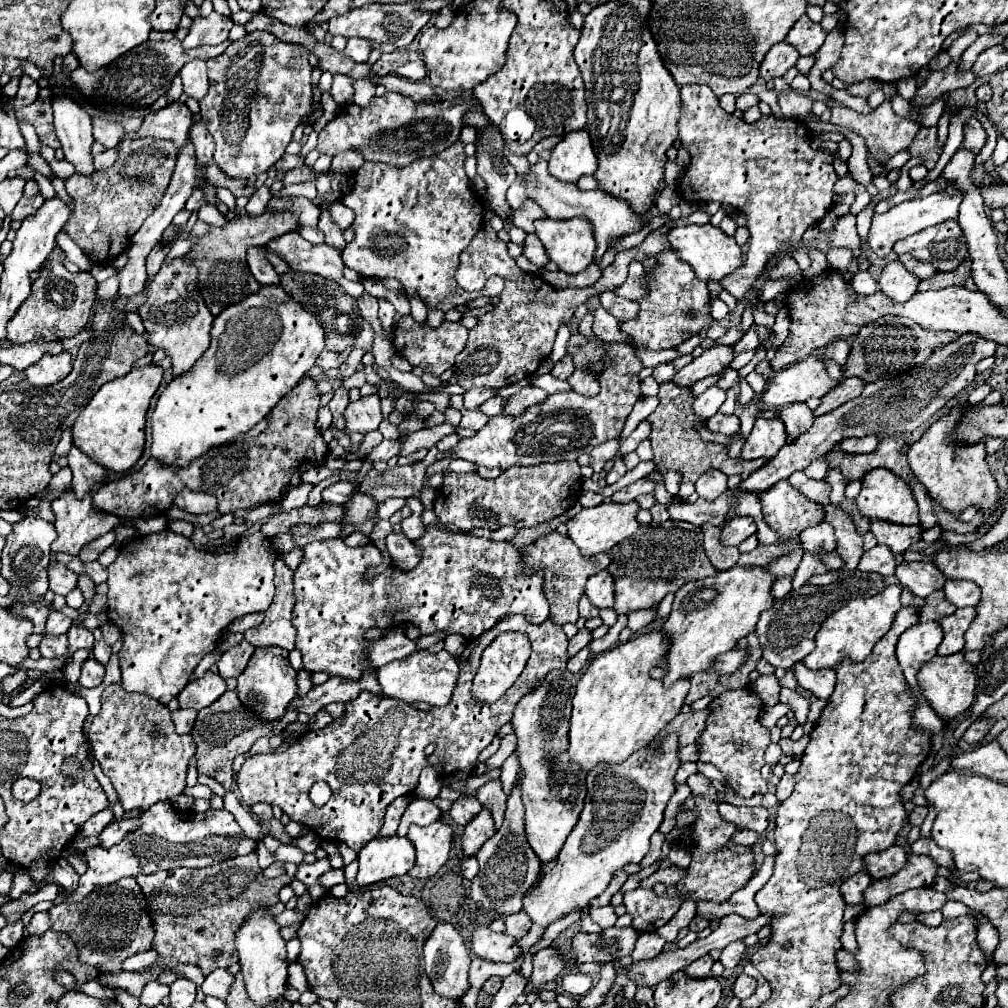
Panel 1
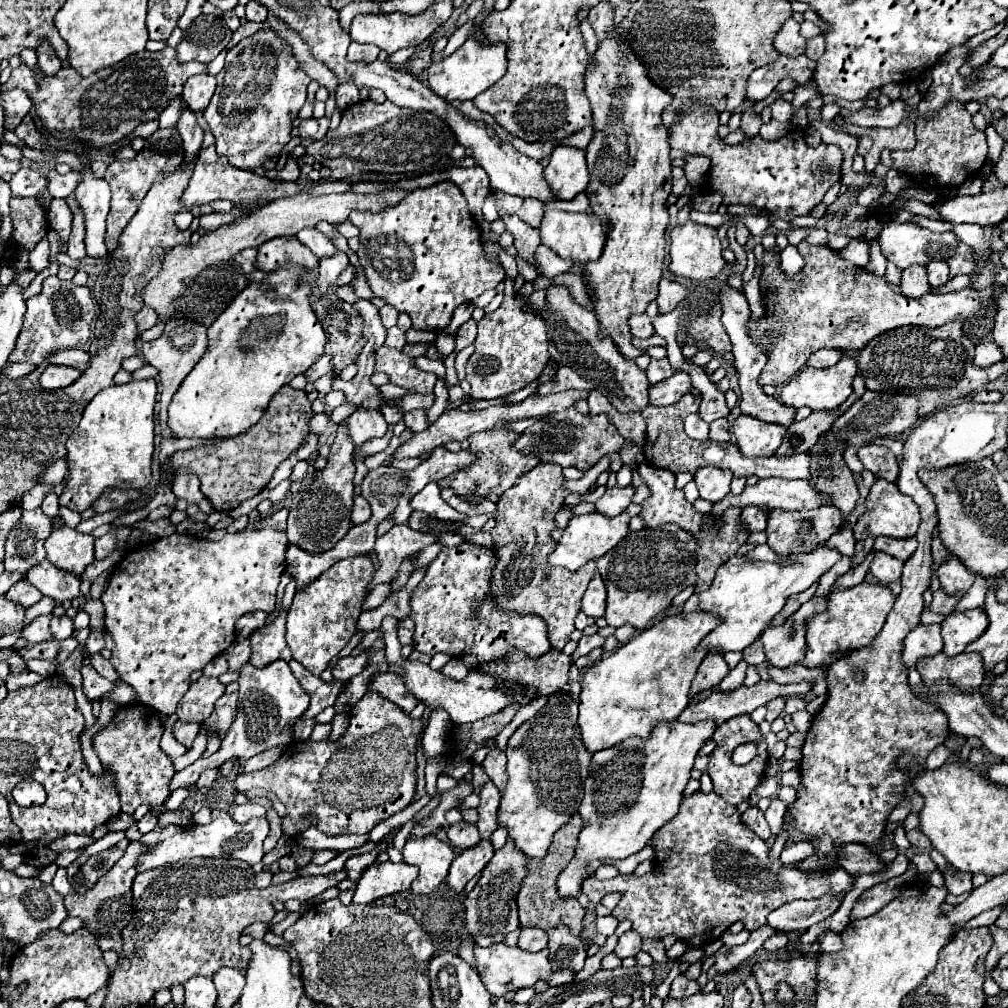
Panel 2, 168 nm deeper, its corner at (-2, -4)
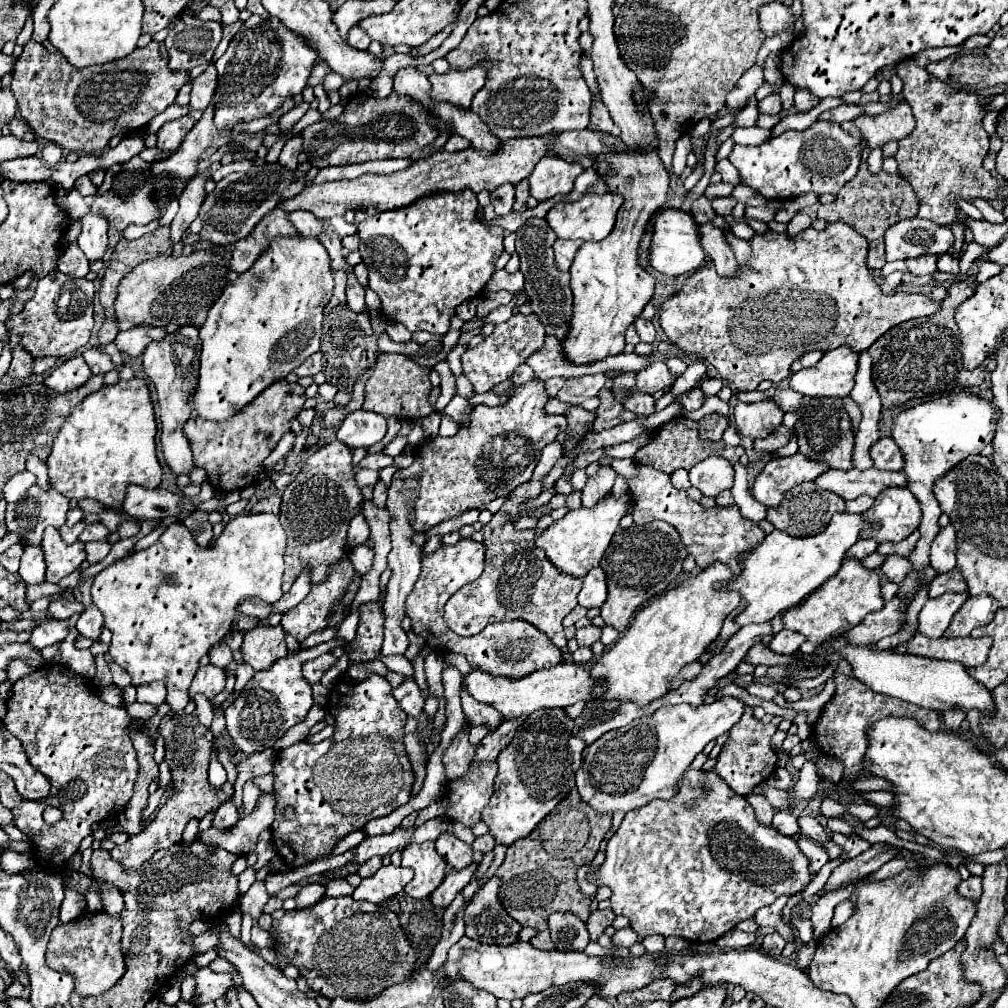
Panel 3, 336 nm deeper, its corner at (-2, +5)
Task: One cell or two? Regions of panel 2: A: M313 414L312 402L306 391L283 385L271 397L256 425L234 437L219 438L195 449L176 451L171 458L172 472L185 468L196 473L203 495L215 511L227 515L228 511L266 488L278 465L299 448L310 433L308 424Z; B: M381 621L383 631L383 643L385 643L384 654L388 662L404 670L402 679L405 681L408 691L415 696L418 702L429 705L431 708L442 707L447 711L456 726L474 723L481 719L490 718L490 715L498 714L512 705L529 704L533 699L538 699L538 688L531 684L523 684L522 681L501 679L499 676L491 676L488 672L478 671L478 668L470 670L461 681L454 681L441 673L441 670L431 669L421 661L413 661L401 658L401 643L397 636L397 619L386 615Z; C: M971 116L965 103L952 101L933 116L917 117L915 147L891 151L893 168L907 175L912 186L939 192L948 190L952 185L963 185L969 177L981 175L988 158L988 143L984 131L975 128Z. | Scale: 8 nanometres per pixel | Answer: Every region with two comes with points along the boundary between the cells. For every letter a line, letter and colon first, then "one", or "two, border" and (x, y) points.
A: one
B: one
C: one

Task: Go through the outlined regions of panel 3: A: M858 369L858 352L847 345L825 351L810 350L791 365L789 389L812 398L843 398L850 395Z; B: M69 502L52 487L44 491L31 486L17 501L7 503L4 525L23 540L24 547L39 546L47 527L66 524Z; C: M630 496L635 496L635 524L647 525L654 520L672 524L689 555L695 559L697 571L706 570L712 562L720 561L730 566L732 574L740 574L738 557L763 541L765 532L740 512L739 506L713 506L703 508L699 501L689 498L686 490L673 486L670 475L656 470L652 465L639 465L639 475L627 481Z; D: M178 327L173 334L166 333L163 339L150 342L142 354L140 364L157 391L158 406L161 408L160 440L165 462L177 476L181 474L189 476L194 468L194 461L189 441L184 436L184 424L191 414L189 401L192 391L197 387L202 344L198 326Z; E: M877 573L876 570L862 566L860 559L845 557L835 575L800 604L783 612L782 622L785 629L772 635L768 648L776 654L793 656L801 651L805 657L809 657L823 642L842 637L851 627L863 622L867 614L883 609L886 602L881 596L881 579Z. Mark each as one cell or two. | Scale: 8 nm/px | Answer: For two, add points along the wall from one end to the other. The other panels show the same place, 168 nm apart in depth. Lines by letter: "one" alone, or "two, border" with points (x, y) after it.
A: two, border (825, 352), (814, 365), (803, 367), (792, 373)
B: one
C: one
D: one
E: two, border (785, 629), (798, 631), (804, 637), (798, 647), (799, 650)

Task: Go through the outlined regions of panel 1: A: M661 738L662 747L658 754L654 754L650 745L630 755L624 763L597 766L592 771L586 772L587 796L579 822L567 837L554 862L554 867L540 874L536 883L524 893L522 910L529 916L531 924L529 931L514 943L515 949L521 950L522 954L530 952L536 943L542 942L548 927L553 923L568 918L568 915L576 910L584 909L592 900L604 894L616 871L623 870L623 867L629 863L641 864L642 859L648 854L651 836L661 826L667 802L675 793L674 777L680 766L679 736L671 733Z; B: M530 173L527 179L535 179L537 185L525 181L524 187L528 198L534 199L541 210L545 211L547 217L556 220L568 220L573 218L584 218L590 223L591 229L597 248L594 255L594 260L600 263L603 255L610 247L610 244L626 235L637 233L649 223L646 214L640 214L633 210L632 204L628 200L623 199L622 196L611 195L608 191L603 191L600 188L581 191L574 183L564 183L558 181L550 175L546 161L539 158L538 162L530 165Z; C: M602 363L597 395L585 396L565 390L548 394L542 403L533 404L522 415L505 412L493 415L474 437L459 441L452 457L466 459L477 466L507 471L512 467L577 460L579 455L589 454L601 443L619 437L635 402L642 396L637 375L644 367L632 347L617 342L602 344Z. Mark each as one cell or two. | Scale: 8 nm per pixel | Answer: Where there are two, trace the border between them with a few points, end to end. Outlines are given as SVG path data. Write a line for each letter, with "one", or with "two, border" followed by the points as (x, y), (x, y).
A: one
B: one
C: one

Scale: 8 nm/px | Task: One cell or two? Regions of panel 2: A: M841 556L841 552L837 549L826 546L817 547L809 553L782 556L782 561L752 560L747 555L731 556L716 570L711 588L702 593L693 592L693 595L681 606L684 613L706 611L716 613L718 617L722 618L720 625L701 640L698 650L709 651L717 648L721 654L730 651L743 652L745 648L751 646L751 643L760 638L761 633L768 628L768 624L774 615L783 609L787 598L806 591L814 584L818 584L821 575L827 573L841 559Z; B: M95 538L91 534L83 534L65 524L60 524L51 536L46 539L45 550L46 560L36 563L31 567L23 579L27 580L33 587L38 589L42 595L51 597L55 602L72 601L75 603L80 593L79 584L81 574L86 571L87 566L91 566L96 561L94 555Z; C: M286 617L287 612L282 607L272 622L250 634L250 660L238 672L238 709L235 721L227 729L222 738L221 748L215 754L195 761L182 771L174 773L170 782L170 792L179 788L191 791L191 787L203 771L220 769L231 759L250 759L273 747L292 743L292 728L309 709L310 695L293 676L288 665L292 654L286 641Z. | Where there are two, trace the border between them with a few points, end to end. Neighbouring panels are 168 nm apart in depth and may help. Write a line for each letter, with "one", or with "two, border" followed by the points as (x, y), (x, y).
A: one
B: two, border (46, 560), (61, 570), (79, 578)
C: two, border (287, 662), (277, 659), (260, 668), (249, 663)

